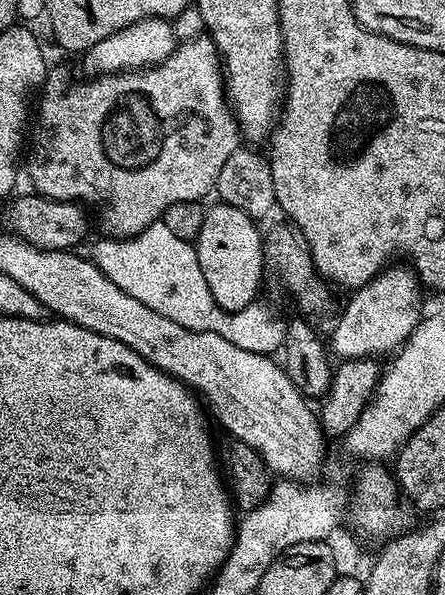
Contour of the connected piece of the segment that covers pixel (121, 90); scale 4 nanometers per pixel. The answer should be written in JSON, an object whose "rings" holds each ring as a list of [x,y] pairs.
{"rings":[[[200,34],[192,42],[181,42],[176,52],[157,67],[141,67],[138,71],[117,71],[105,74],[97,83],[71,83],[64,71],[53,70],[42,84],[44,96],[40,99],[40,112],[35,112],[34,126],[30,131],[30,142],[26,147],[26,163],[28,159],[28,175],[32,178],[35,194],[44,195],[48,199],[57,199],[67,203],[97,203],[104,207],[100,211],[100,223],[104,226],[103,234],[113,239],[130,239],[142,233],[151,223],[157,222],[170,205],[178,205],[178,201],[200,201],[207,191],[211,192],[218,181],[218,173],[222,173],[222,165],[226,165],[230,153],[234,153],[242,143],[242,132],[232,113],[226,98],[226,75],[222,70],[222,60],[216,50],[214,41],[207,34]]]}

